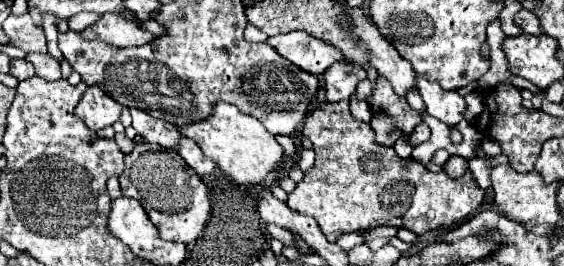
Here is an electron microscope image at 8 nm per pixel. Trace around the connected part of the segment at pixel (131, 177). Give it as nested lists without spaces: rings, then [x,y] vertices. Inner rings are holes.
[[[140,142],[130,154],[126,154],[124,164],[126,168],[120,176],[122,196],[142,202],[152,224],[158,226],[160,236],[164,240],[176,240],[184,244],[198,238],[210,216],[208,190],[200,176],[180,158],[180,154],[158,144]]]

